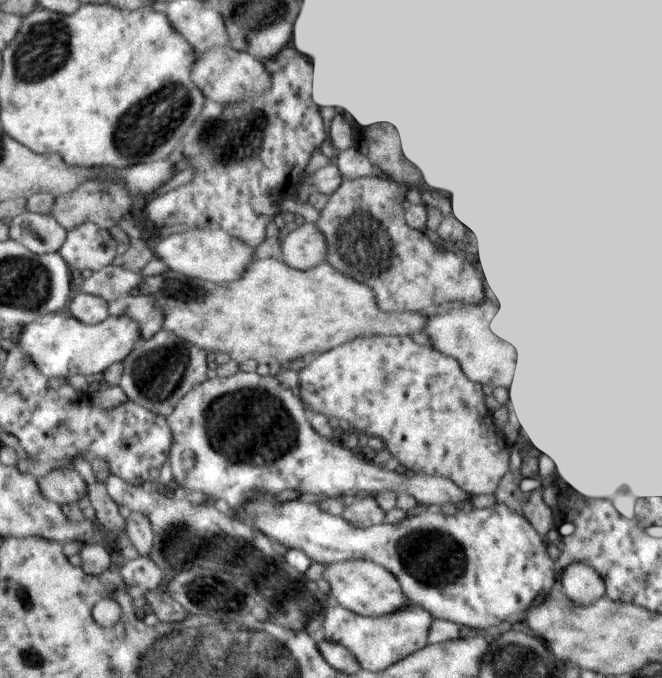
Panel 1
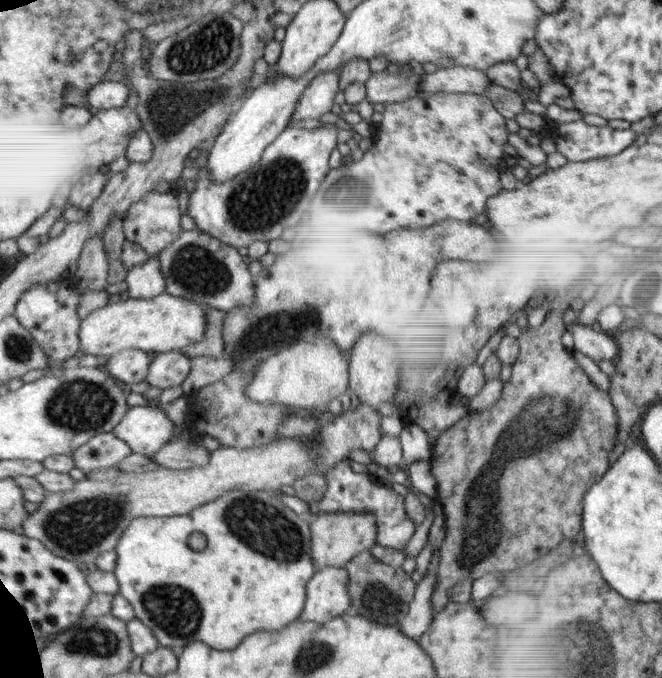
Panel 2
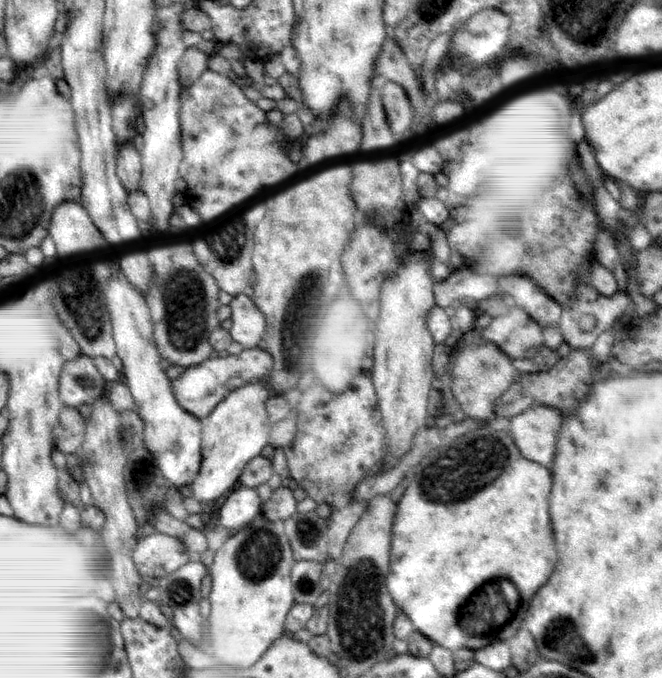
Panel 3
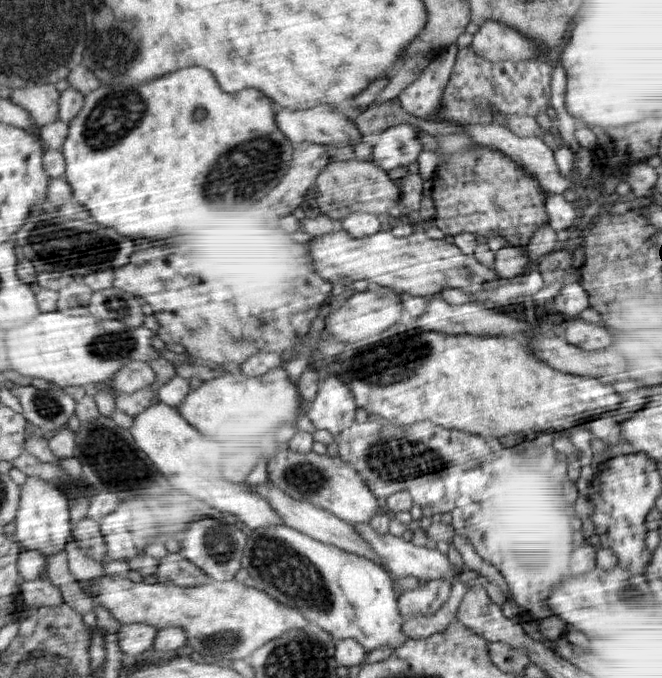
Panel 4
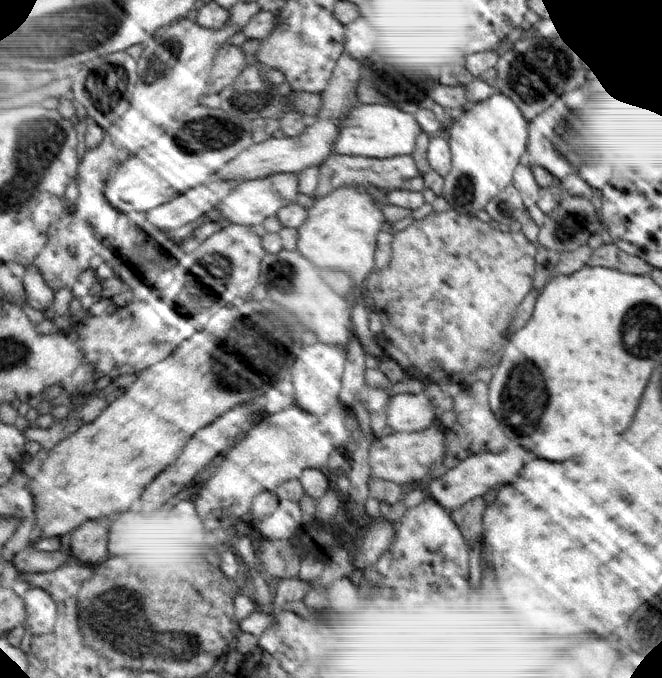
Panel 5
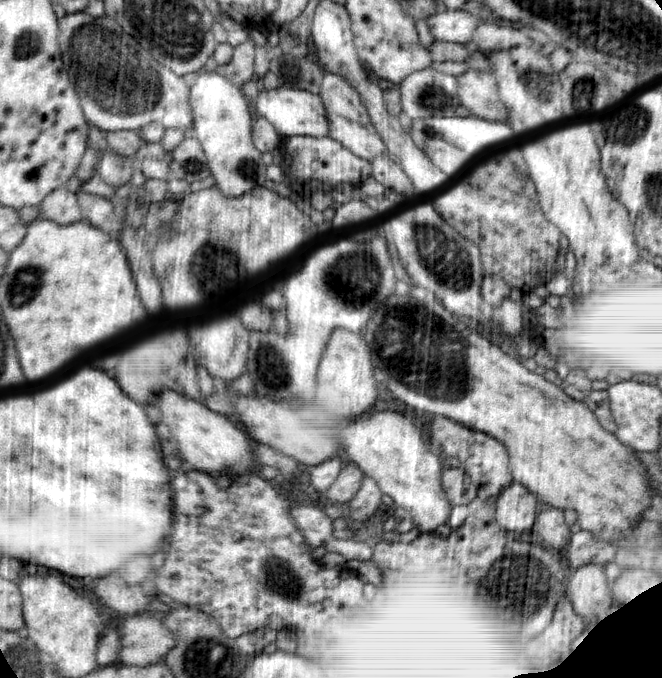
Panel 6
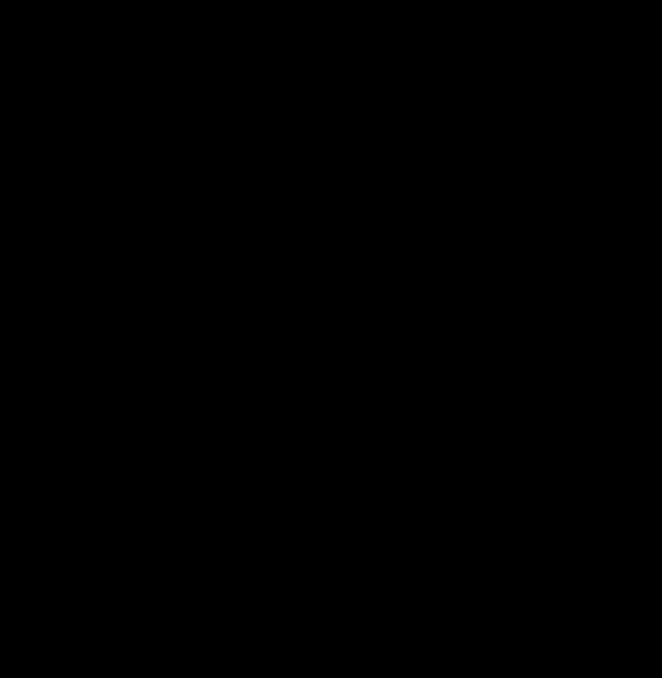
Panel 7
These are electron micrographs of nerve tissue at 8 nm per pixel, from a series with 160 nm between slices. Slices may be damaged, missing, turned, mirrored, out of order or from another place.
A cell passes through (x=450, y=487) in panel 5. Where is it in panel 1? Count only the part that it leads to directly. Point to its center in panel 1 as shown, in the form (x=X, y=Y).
(x=196, y=20)

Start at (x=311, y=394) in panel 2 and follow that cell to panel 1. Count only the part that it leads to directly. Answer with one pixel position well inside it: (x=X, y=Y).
(x=210, y=257)

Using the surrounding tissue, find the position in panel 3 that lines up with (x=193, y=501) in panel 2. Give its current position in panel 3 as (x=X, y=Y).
(x=396, y=535)

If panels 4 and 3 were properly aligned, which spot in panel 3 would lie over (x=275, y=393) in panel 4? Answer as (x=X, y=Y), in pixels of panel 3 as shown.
(x=257, y=377)

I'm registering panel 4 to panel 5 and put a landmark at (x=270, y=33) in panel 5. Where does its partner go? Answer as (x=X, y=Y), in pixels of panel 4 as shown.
(x=140, y=576)

